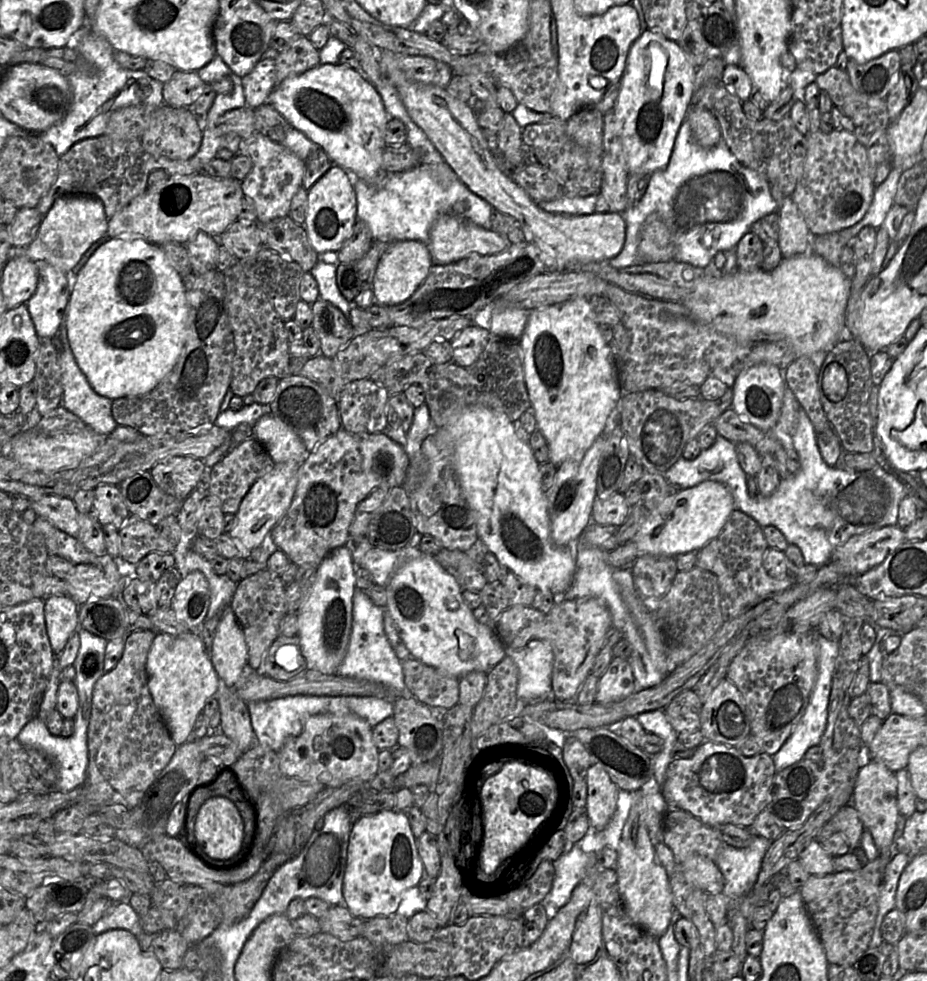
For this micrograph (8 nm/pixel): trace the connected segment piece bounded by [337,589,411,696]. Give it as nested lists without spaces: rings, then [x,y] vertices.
[[[356,589],[353,596],[350,640],[337,674],[380,683],[396,696],[411,696],[404,683],[402,661],[396,655],[384,631],[384,610],[375,605],[363,590]]]

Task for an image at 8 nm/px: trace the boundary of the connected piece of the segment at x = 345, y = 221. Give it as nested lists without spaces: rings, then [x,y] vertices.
[[[337,164],[319,178],[308,190],[307,215],[304,228],[315,251],[338,252],[350,236],[357,221],[357,198],[354,180],[350,173]]]

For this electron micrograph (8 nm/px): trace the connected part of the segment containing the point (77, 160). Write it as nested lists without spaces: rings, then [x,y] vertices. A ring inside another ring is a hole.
[[[107,135],[87,138],[75,143],[59,158],[57,177],[41,198],[36,209],[44,217],[60,196],[93,196],[102,202],[105,214],[110,219],[147,190],[148,176],[156,169],[163,169],[169,175],[197,173],[191,158],[171,160],[165,157],[154,157],[144,150],[141,139],[115,140]]]

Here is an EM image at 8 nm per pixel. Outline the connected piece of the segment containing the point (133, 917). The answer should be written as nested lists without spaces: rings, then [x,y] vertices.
[[[128,901],[114,903],[112,908],[93,926],[95,935],[111,929],[125,929],[135,936],[144,934],[141,917]]]

